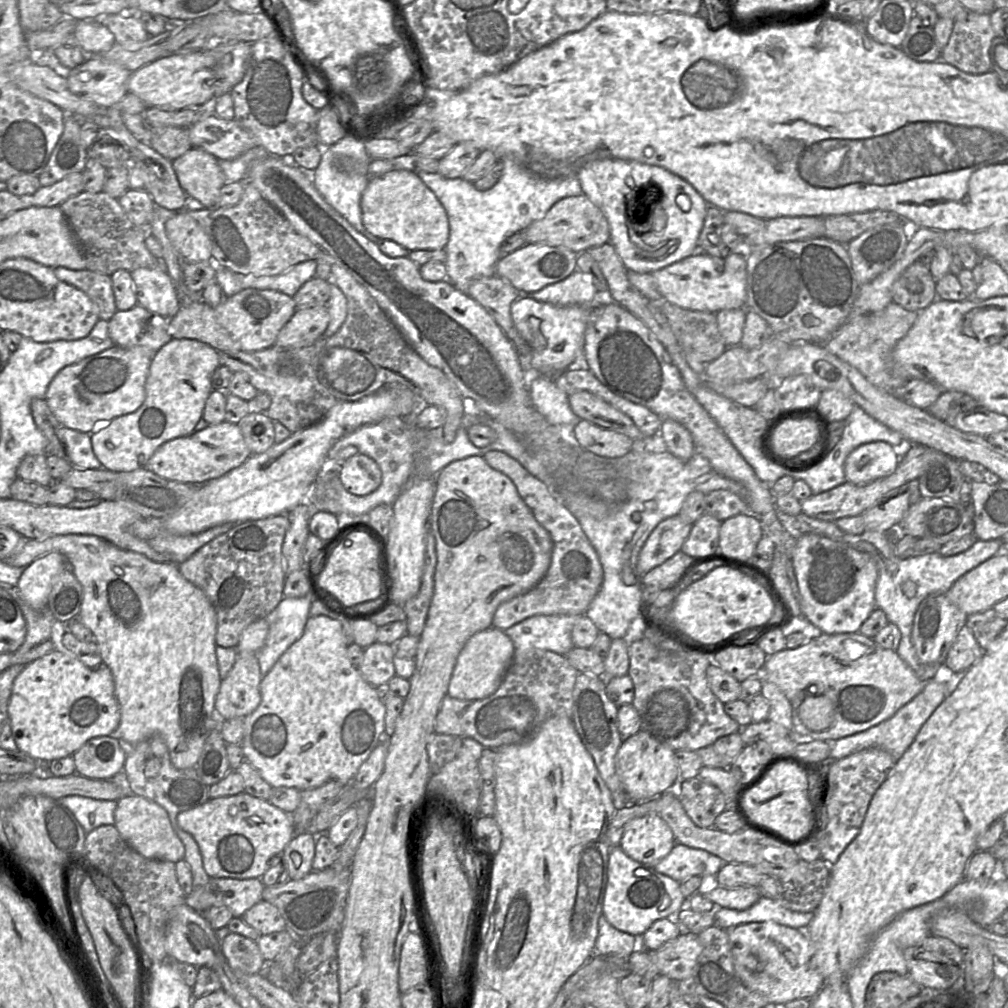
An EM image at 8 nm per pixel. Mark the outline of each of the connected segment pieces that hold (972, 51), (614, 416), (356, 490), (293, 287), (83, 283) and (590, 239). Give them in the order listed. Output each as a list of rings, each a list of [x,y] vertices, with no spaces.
[[[969,12],[965,20],[954,21],[941,59],[971,74],[991,71],[991,45],[995,37],[989,14]]]
[[[574,392],[568,395],[568,401],[580,419],[623,433],[633,440],[645,437],[629,416],[590,392]]]
[[[361,453],[348,459],[338,469],[338,476],[344,488],[358,496],[374,492],[382,482],[382,473],[377,463]]]
[[[308,260],[290,266],[278,275],[254,276],[234,272],[234,278],[242,289],[276,290],[293,297],[307,281],[315,277],[316,268],[316,260]]]
[[[64,267],[53,269],[55,276],[84,293],[94,302],[98,309],[99,319],[108,321],[117,311],[109,275],[85,270],[70,270]]]
[[[585,194],[561,199],[551,207],[545,217],[531,223],[524,232],[529,244],[565,247],[576,254],[610,241],[609,224],[604,213]]]

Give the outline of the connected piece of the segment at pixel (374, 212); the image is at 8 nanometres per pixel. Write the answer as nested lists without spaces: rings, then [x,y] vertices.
[[[393,170],[370,178],[361,196],[364,227],[380,239],[395,241],[409,251],[443,249],[449,239],[449,221],[435,194],[417,174]]]

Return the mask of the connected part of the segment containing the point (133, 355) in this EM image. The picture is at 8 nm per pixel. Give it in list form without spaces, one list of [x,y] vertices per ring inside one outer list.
[[[143,346],[112,347],[61,369],[50,382],[45,400],[58,422],[92,434],[95,426],[135,412],[146,398],[145,384],[155,351]]]

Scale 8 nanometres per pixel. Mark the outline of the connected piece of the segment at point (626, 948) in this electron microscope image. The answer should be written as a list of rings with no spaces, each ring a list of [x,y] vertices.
[[[602,914],[598,920],[595,952],[629,957],[634,951],[635,936],[613,927]]]

